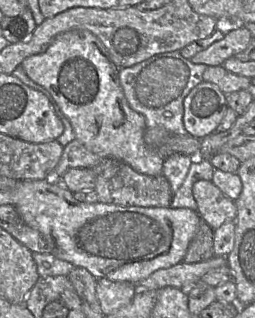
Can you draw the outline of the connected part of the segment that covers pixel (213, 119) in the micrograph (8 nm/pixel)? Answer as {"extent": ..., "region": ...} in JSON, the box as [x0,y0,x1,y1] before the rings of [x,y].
{"extent":[184,80,227,139],"region":[[[203,80],[184,99],[184,127],[192,137],[202,139],[218,130],[227,108],[225,93]]]}

